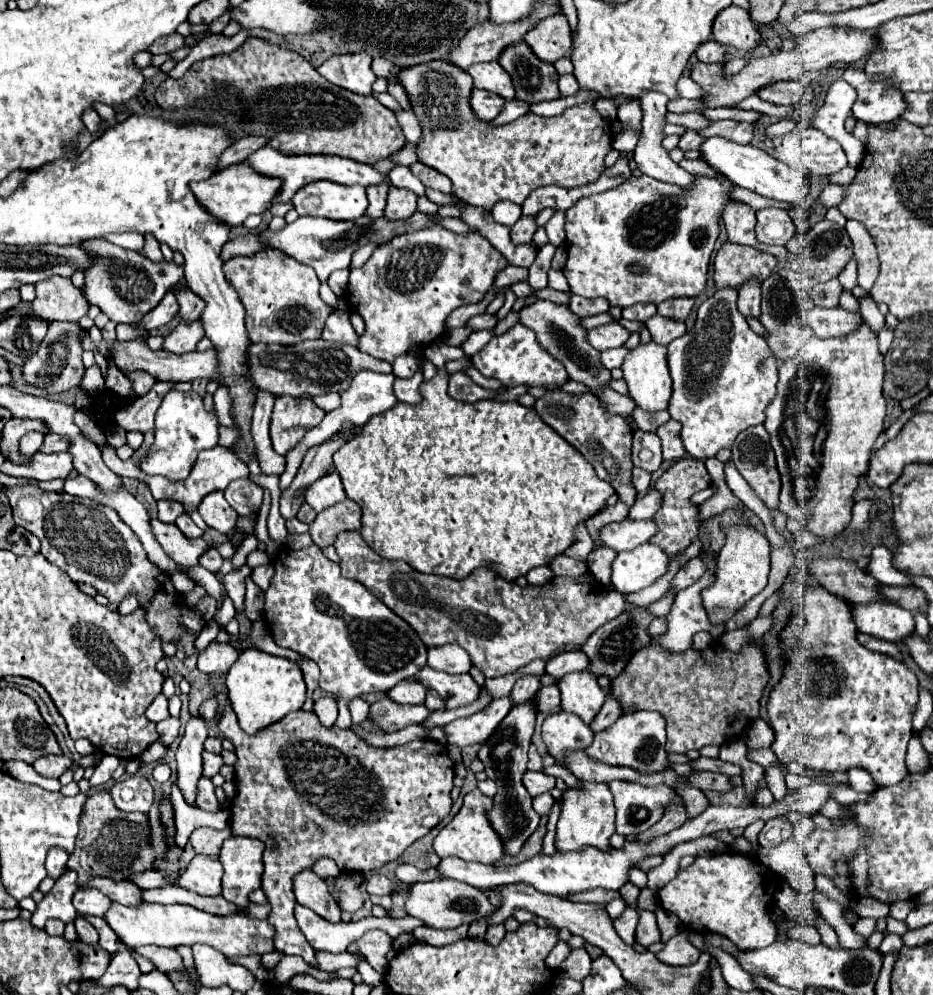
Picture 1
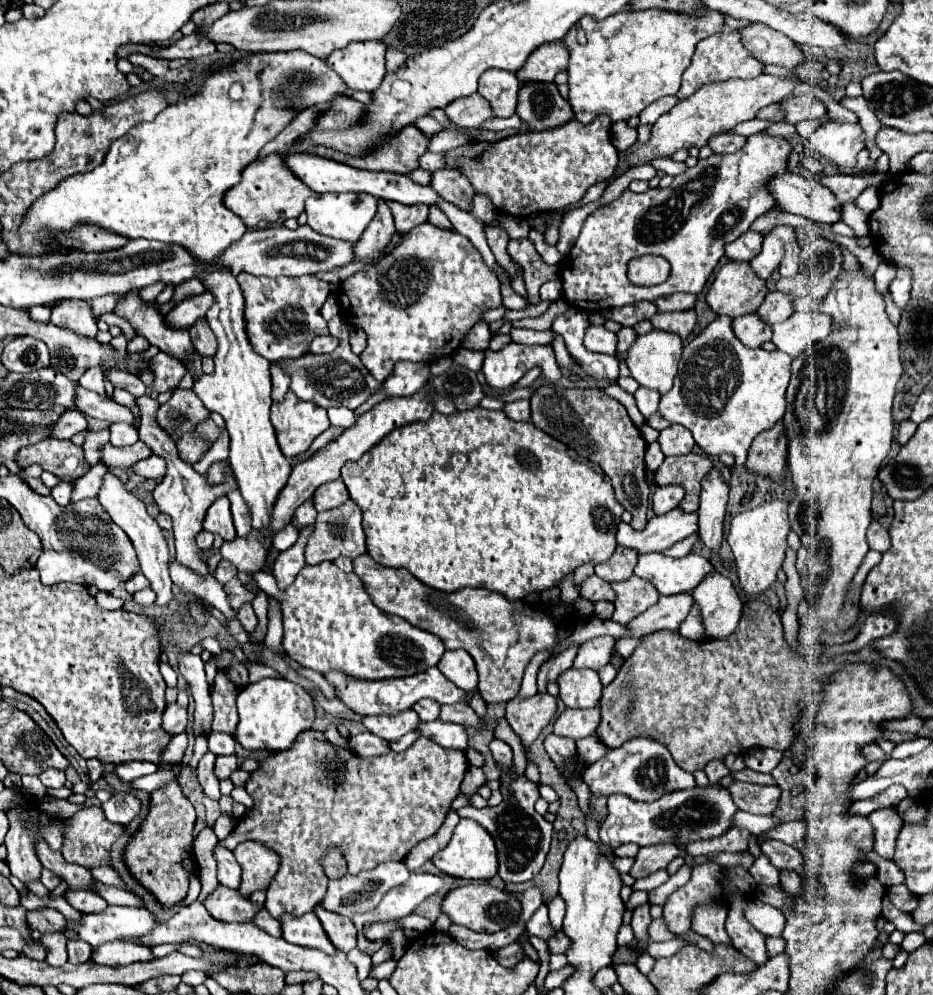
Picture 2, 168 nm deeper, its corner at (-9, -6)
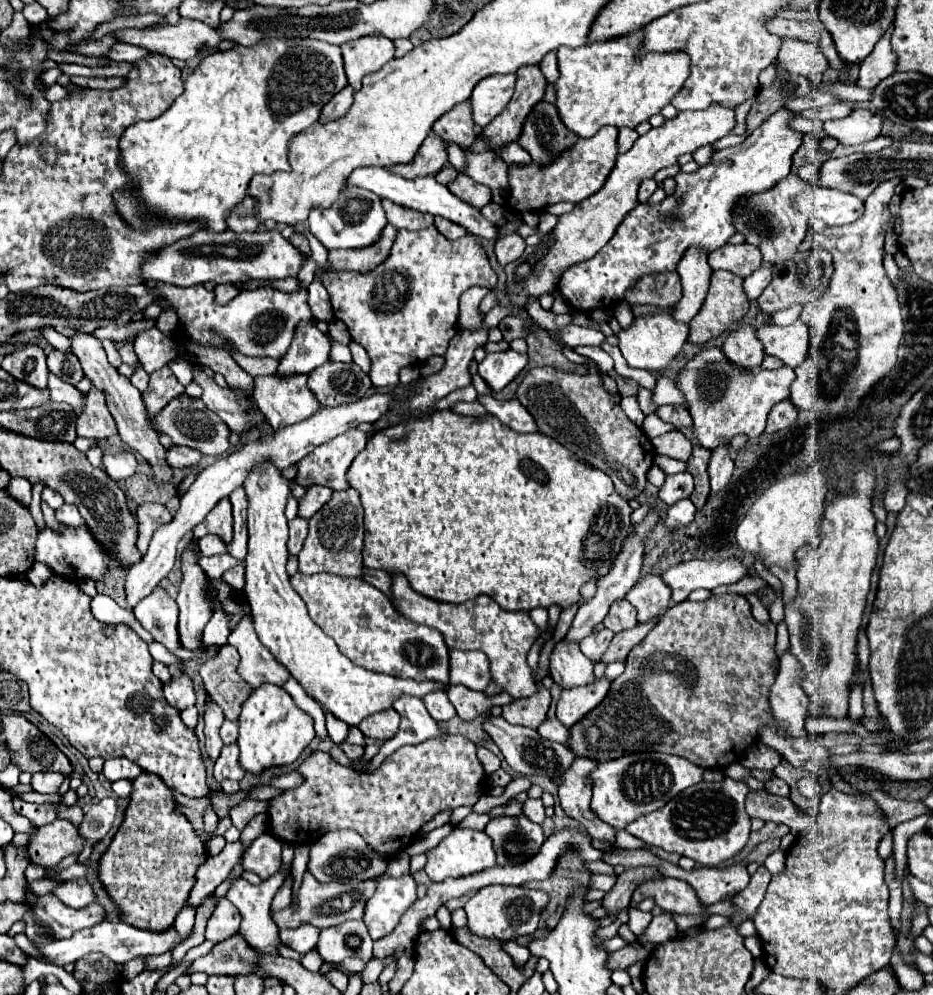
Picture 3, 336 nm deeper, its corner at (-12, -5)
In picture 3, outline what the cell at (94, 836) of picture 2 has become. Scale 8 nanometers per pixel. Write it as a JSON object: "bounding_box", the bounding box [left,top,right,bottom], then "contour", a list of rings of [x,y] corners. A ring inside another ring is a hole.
{"bounding_box":[28,820,86,866],"contour":[[[54,820],[38,828],[36,838],[28,844],[28,854],[40,866],[56,866],[64,856],[80,854],[84,846],[86,838],[80,834],[80,826],[70,820]]]}

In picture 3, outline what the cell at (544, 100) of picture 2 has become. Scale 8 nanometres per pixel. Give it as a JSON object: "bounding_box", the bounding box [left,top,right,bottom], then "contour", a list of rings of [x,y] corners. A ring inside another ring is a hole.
{"bounding_box":[518,100,578,164],"contour":[[[540,100],[532,114],[528,114],[518,144],[532,156],[538,164],[548,164],[556,154],[570,148],[578,136],[568,130],[558,114],[558,108],[550,102]]]}

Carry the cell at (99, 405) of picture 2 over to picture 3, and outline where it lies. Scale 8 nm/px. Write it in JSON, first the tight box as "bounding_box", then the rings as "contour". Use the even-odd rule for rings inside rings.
{"bounding_box":[48,374,86,416],"contour":[[[50,374],[50,378],[48,378],[48,388],[50,388],[52,402],[66,402],[74,408],[76,416],[82,414],[82,410],[86,406],[86,392],[80,392],[78,388],[74,388],[68,382],[62,382],[54,374]]]}

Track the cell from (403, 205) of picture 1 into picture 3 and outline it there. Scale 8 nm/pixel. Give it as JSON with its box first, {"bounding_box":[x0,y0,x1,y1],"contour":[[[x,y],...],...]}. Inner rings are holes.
{"bounding_box":[382,200,434,230],"contour":[[[382,200],[382,206],[386,210],[386,218],[390,224],[394,224],[396,228],[406,228],[406,230],[420,230],[426,228],[434,222],[432,214],[420,214],[416,210],[408,210],[404,206],[396,206],[394,202]]]}

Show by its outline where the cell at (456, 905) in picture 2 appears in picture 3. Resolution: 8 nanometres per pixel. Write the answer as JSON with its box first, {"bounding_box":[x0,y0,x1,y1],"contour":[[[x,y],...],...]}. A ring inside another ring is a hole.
{"bounding_box":[464,886,548,940],"contour":[[[486,886],[480,888],[464,906],[468,916],[468,928],[476,936],[514,940],[516,936],[532,934],[538,928],[540,910],[546,906],[548,896],[542,890],[530,890],[520,886]]]}

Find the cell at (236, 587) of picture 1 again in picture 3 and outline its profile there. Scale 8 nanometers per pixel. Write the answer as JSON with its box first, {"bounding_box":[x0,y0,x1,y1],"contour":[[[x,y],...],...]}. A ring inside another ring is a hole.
{"bounding_box":[228,614,288,688],"contour":[[[244,614],[244,618],[236,624],[236,630],[232,630],[232,634],[228,636],[228,644],[232,644],[240,652],[238,674],[252,688],[264,682],[282,686],[288,680],[288,668],[280,664],[260,642],[252,626],[252,614]]]}

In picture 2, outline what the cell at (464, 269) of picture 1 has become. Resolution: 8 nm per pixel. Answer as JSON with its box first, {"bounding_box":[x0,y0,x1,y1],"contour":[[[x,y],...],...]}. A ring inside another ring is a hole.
{"bounding_box":[339,223,501,381],"contour":[[[423,223],[413,231],[399,233],[401,241],[375,265],[347,277],[341,283],[339,305],[341,319],[365,331],[367,347],[359,355],[367,371],[383,381],[399,361],[431,363],[433,359],[453,355],[461,347],[461,339],[479,321],[479,315],[487,309],[501,307],[499,281],[495,273],[483,263],[479,251],[467,237],[457,231],[443,231],[431,223]]]}

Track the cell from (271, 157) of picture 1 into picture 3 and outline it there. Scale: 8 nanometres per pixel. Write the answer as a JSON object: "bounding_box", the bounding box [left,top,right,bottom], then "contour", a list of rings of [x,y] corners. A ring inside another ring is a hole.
{"bounding_box":[346,168,498,240],"contour":[[[356,168],[346,178],[346,186],[366,188],[366,190],[374,192],[380,198],[392,200],[394,204],[400,204],[400,206],[406,206],[406,208],[412,208],[412,210],[418,210],[418,212],[428,212],[428,214],[434,214],[434,216],[444,216],[444,218],[448,218],[448,220],[464,226],[468,232],[472,232],[472,234],[476,234],[480,238],[486,238],[486,240],[494,240],[496,234],[498,234],[498,228],[492,222],[488,222],[480,214],[480,210],[476,210],[474,206],[468,206],[466,202],[462,202],[460,198],[456,198],[446,186],[438,184],[434,180],[434,176],[406,180],[406,178],[400,178],[396,174],[390,174],[386,168]]]}

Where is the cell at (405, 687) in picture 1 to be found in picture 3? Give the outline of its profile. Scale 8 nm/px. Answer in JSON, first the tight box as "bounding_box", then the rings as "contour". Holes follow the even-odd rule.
{"bounding_box":[424,692,456,722],"contour":[[[446,692],[426,694],[426,696],[424,696],[424,704],[426,704],[430,716],[436,718],[438,722],[446,722],[446,720],[450,720],[452,716],[456,716],[456,710],[454,710],[454,706],[450,704]]]}

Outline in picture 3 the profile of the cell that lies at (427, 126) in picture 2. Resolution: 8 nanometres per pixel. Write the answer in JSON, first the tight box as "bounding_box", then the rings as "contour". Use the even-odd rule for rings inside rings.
{"bounding_box":[446,142,464,172],"contour":[[[446,142],[446,146],[448,146],[448,162],[450,162],[450,166],[454,166],[458,172],[462,172],[462,166],[464,166],[464,152],[460,150],[458,144]]]}

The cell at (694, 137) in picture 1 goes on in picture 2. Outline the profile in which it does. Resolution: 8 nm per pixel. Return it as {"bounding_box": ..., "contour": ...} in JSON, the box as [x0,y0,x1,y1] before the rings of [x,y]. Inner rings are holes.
{"bounding_box":[709,133,745,153],"contour":[[[723,133],[723,135],[717,135],[715,139],[709,141],[709,147],[715,151],[715,153],[733,153],[737,149],[741,149],[741,145],[745,145],[745,137],[743,135],[737,135],[737,133]]]}

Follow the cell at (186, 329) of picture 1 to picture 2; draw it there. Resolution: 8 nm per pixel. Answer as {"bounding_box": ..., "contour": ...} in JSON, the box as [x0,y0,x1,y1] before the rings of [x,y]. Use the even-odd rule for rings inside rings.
{"bounding_box":[153,353,185,393],"contour":[[[157,353],[153,357],[153,391],[157,393],[165,393],[169,389],[175,389],[181,381],[181,377],[185,375],[185,365],[181,361],[177,361],[171,355],[165,353]]]}

